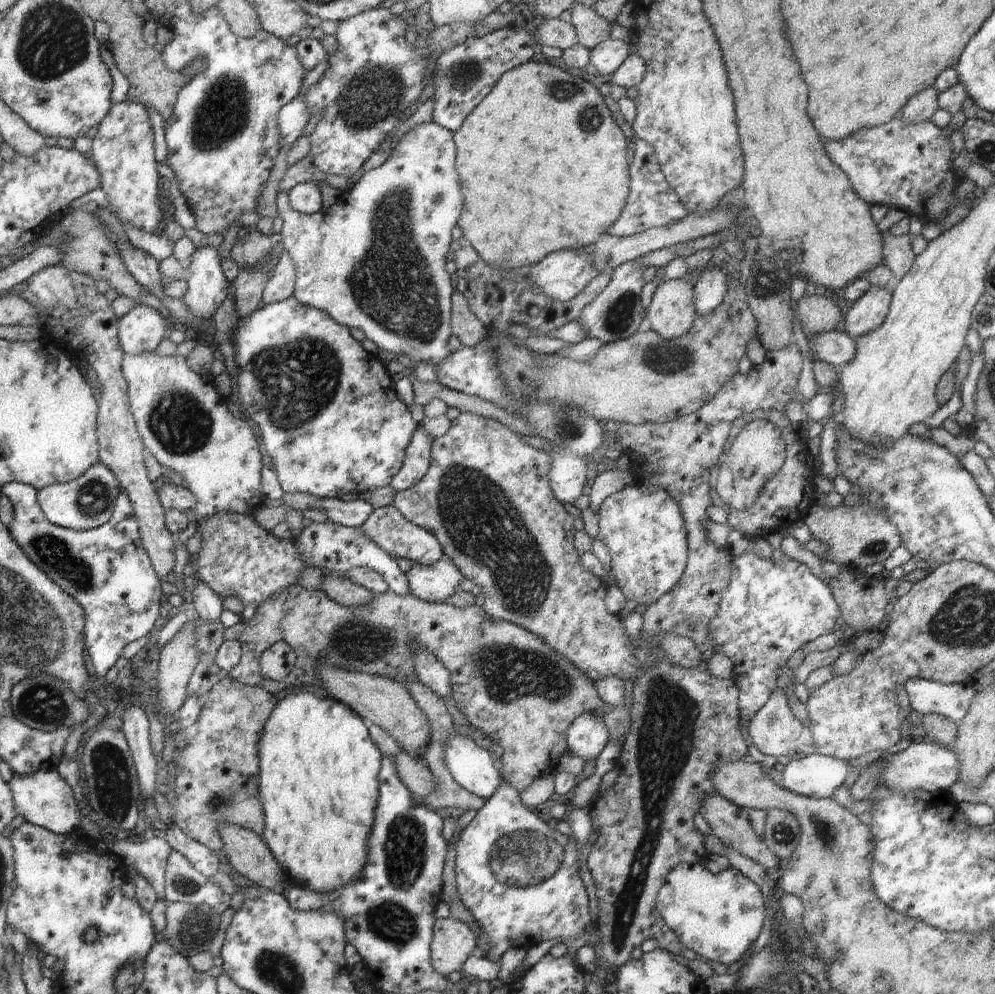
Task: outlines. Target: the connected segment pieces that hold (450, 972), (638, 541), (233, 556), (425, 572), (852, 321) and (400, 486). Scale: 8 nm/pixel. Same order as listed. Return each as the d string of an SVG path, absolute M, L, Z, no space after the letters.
M452 915L436 919L431 942L432 968L447 978L459 978L464 962L474 956L477 937L468 924Z
M639 481L634 486L625 486L602 502L598 518L600 520L597 537L608 548L612 576L627 601L632 600L636 604L649 606L663 594L670 592L674 584L678 584L685 569L688 534L680 508L666 490L654 485L644 485Z
M220 511L210 515L210 518L206 518L204 522L200 522L196 532L202 536L202 548L193 557L191 568L198 579L205 582L221 601L228 596L236 596L244 606L258 607L274 592L280 592L286 586L296 585L300 572L309 568L302 562L293 542L280 540L264 528L260 528L251 514L228 514L226 511Z
M446 557L430 566L412 563L405 576L410 593L431 603L446 603L460 589L464 578L456 564Z
M871 286L848 310L845 332L856 339L880 328L888 314L892 293L886 286Z
M419 424L412 435L410 446L406 448L400 472L390 480L390 486L397 491L403 491L411 486L416 486L426 472L431 462L431 446L434 438Z

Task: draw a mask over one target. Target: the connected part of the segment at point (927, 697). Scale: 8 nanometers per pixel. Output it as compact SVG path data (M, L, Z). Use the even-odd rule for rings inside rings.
M910 678L904 682L910 708L915 712L938 714L959 723L971 705L975 690L963 684L942 684L926 679Z

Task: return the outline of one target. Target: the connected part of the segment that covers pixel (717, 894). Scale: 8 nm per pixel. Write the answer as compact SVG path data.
M678 864L663 881L659 888L656 906L658 913L662 915L664 922L670 930L678 936L678 940L684 944L689 955L698 954L712 962L723 962L738 966L749 954L752 944L758 938L764 925L765 901L757 884L746 878L734 867L712 874L705 865L701 864Z

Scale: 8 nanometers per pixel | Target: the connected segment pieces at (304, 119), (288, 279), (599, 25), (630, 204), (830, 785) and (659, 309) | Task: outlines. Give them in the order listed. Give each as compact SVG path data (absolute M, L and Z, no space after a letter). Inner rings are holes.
M303 92L285 104L278 113L278 130L280 130L280 147L290 146L301 136L309 120L308 108L304 104Z
M282 250L276 262L272 276L266 282L263 292L263 305L274 304L290 298L295 289L296 268L286 250Z
M573 4L570 23L574 27L578 43L592 50L599 42L610 39L612 23L596 13L594 7Z
M637 138L634 139L634 144L634 158L629 165L629 194L620 218L607 228L607 233L612 236L634 236L650 228L674 224L674 222L678 222L678 220L691 214L690 210L686 210L680 204L680 200L674 192L659 193L658 183L661 179L661 173L654 148L646 140Z
M811 754L787 760L782 771L782 788L806 797L834 798L835 791L850 774L848 760L822 754Z
M683 278L662 281L647 308L651 330L666 340L687 333L697 316L694 301L693 285Z

